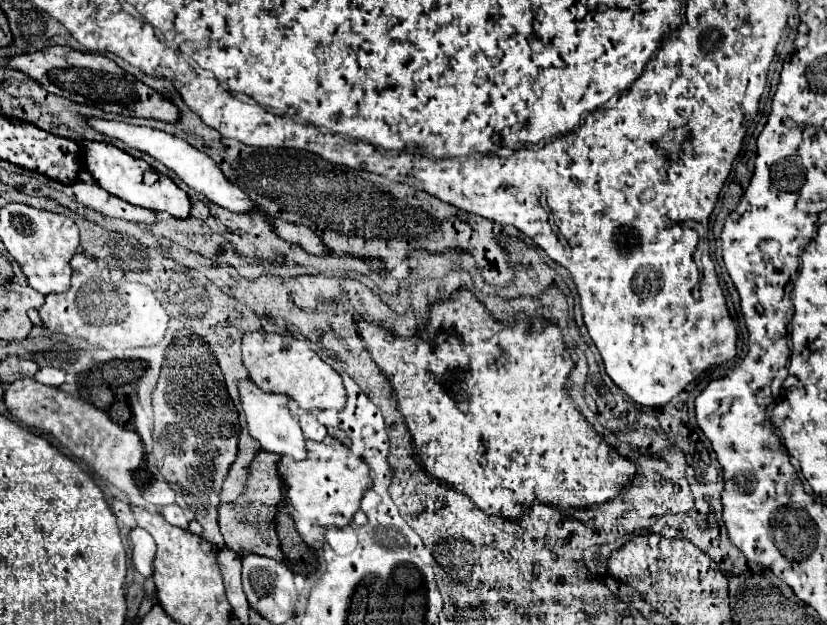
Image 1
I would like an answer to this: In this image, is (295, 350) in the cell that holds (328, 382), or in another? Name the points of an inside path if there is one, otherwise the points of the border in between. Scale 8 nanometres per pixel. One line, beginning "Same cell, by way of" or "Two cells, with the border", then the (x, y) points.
Same cell, by way of (327, 378), (317, 370)

